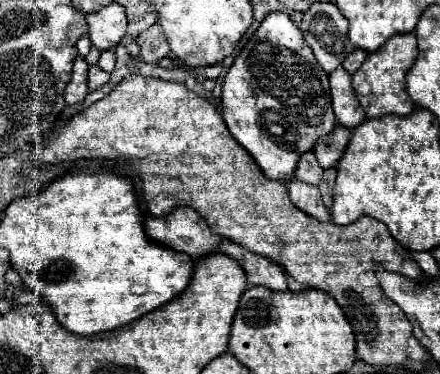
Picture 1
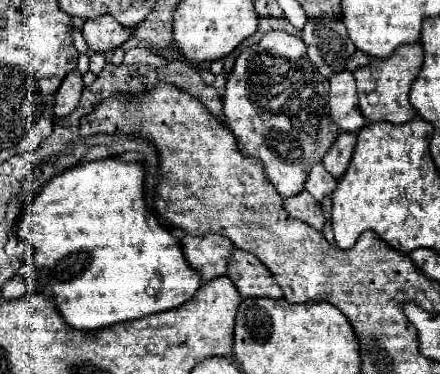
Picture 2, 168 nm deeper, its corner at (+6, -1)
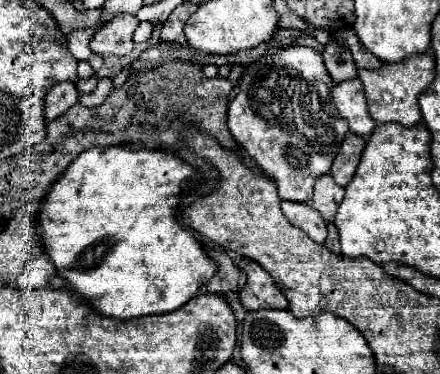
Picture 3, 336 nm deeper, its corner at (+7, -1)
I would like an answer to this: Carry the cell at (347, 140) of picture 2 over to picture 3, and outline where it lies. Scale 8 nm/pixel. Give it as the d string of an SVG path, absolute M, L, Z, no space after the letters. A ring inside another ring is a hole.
M346 133L342 145L340 145L340 153L336 155L334 163L332 163L332 169L330 169L330 175L334 177L334 181L340 185L340 187L346 187L358 167L358 161L360 161L360 153L364 149L364 139L356 133Z

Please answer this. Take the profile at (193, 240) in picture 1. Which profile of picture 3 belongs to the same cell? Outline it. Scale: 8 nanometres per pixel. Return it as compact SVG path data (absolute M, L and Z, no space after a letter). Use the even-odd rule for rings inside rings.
M208 249L210 259L218 265L216 275L206 283L208 293L230 293L238 291L244 285L244 271L234 263L234 259L228 259L228 253L222 249Z

